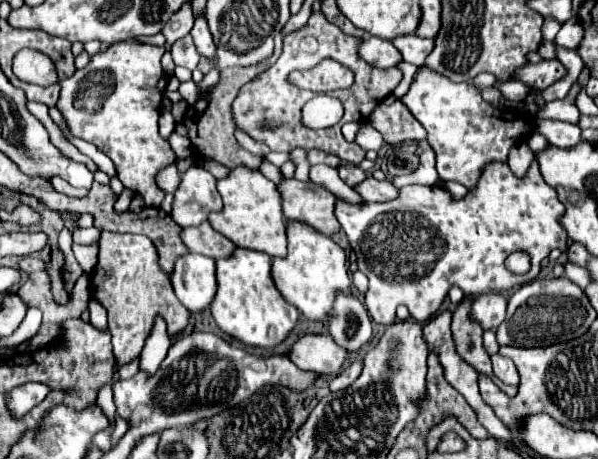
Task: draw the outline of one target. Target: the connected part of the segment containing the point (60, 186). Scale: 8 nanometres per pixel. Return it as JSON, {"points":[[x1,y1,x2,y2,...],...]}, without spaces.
{"points":[[54,177,51,179,51,184,55,191,72,197,84,197,88,194,87,189,77,189,72,187,68,182,64,181,60,177]]}

